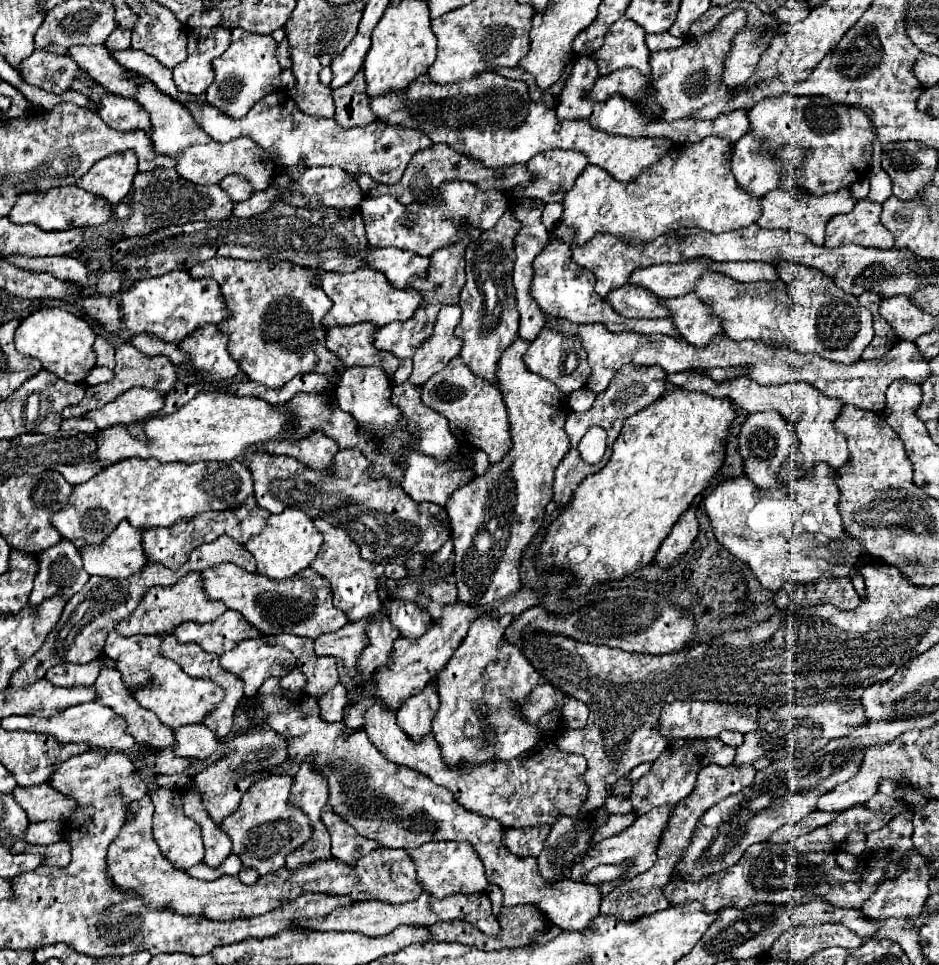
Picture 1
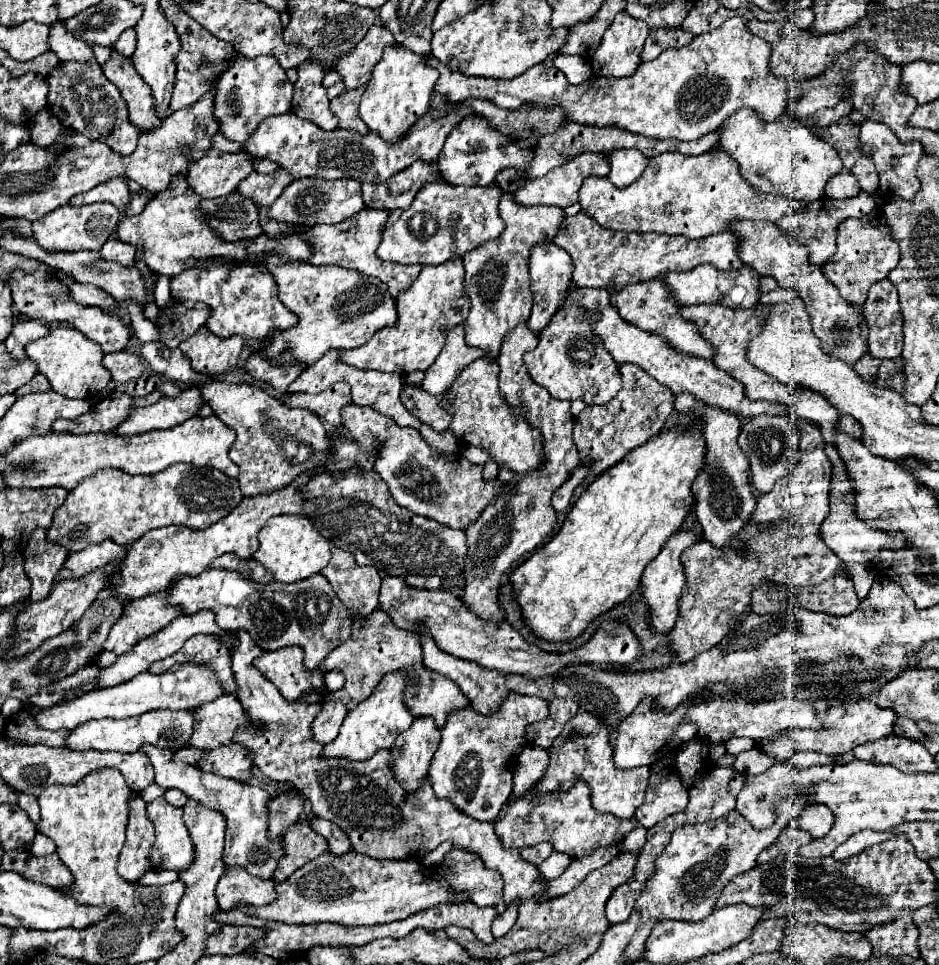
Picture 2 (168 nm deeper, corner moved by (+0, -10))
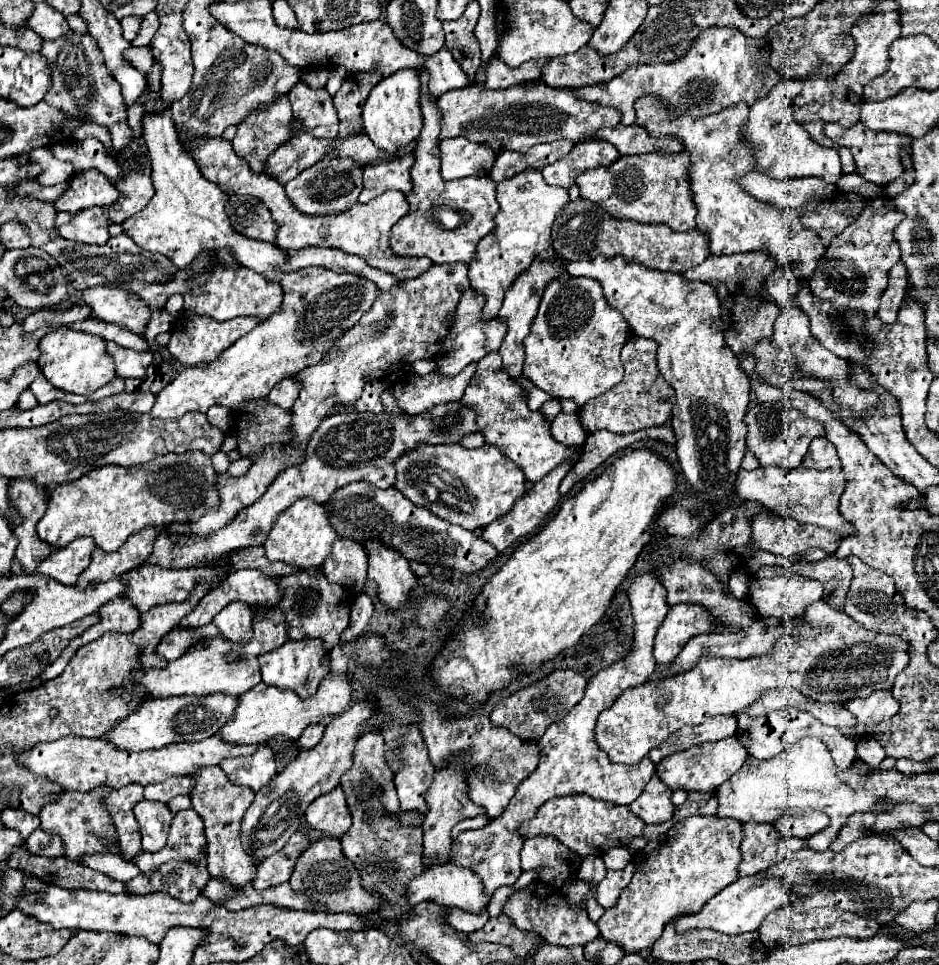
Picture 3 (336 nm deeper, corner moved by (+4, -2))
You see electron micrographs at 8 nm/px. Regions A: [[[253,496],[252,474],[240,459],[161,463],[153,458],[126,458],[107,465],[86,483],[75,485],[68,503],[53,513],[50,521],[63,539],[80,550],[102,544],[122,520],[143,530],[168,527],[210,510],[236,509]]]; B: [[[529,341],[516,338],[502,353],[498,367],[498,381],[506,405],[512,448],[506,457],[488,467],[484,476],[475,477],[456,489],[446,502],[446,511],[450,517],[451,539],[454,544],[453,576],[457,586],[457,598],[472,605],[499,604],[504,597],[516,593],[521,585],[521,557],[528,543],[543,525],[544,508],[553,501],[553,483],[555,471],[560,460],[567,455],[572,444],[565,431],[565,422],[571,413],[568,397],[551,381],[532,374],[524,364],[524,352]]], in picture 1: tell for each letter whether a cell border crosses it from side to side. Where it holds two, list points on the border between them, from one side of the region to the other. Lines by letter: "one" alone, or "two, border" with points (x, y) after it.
A: one
B: one

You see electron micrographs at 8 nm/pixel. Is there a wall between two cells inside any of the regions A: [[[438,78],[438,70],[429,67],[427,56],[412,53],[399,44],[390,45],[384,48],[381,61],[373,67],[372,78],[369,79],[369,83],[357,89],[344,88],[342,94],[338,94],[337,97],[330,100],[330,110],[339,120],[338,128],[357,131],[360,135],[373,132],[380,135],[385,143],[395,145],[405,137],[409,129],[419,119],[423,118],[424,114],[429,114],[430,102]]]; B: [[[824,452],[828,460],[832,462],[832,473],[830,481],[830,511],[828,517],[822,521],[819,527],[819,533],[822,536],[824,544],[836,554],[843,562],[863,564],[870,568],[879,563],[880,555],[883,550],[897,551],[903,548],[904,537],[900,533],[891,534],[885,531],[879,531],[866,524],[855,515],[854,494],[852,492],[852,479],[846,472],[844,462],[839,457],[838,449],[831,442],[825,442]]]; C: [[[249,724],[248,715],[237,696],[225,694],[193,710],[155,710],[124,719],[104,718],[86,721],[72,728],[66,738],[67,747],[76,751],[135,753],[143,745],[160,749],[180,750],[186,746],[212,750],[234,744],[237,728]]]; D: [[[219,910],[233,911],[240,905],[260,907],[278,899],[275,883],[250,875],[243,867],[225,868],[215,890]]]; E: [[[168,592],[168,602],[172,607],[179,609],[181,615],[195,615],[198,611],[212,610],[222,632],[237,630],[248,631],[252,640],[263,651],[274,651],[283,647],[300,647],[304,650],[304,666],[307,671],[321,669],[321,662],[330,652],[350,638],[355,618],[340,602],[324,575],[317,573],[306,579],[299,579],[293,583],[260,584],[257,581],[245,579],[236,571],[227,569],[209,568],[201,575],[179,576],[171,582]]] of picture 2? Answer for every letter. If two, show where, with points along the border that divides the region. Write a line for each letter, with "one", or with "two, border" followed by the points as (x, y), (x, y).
A: two, border (365, 86), (358, 105), (358, 113), (369, 131)
B: one
C: two, border (193, 710), (195, 722), (187, 743), (188, 745)
D: one
E: one

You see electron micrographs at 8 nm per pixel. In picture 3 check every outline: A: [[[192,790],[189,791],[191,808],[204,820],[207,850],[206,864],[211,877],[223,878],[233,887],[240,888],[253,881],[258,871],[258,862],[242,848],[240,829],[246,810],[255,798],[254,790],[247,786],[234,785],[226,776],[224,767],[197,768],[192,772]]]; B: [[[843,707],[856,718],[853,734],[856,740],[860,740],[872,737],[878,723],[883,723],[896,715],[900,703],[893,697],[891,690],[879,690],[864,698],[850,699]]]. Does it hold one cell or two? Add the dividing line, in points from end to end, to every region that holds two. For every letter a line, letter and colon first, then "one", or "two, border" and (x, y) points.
A: one
B: one

